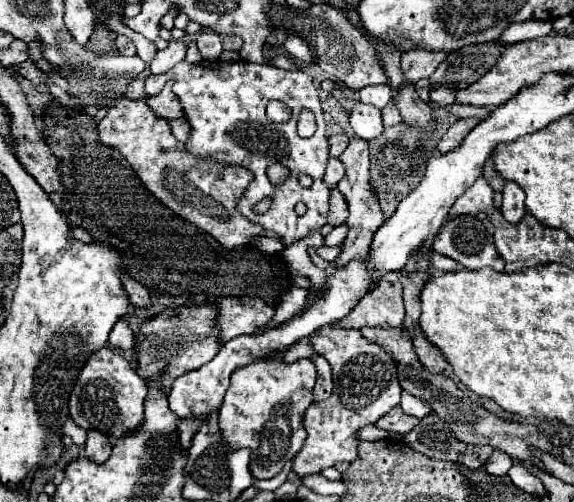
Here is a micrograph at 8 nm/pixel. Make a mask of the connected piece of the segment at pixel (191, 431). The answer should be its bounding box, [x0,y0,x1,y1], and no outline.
[179,420,199,448]

